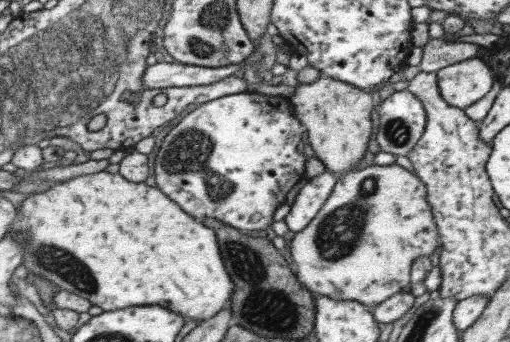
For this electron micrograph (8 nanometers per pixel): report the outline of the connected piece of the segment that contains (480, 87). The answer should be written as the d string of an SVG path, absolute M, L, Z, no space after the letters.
M469 58L438 69L436 86L445 103L464 110L489 91L493 75L493 69L480 58Z

